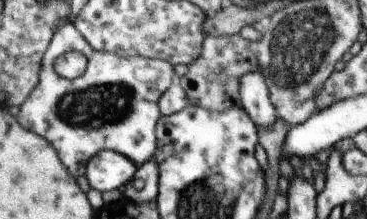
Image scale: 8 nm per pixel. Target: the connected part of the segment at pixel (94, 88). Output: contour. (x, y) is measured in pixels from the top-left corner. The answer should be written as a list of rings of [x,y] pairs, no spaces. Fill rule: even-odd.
[[[68,21],[60,27],[47,47],[43,57],[43,69],[39,75],[39,83],[28,97],[19,105],[17,118],[24,128],[32,130],[50,143],[54,143],[56,153],[64,163],[68,163],[68,171],[80,177],[86,171],[86,163],[100,150],[110,150],[126,156],[138,169],[143,163],[153,159],[157,150],[156,122],[165,115],[160,113],[159,99],[176,80],[173,65],[158,58],[131,58],[96,50],[83,35]],[[64,52],[80,52],[86,56],[87,66],[80,77],[67,80],[53,67],[54,60]]]

